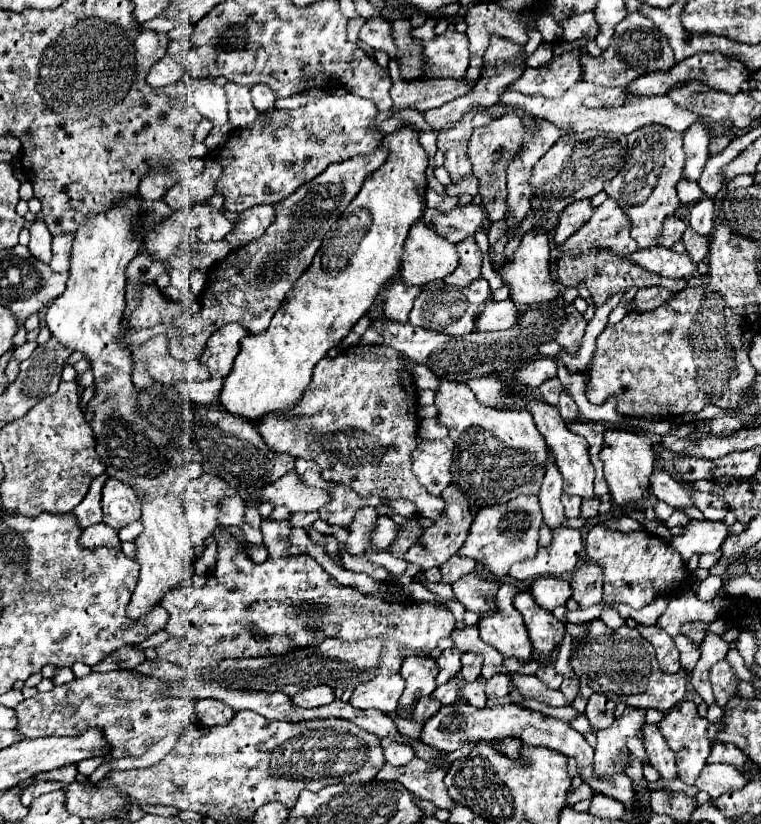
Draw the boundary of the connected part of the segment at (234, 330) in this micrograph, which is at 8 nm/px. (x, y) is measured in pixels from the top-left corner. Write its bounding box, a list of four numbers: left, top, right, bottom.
[199,324,249,378]

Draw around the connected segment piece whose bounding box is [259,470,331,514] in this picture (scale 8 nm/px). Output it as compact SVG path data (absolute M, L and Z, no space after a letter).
M293 470L281 476L277 482L263 486L259 492L259 498L261 502L269 502L273 506L287 506L291 514L315 512L331 500L325 490L303 486Z

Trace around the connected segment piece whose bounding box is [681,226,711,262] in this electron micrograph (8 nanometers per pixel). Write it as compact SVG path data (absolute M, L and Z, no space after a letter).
M687 226L687 230L683 232L683 238L685 242L685 248L687 248L687 254L695 260L695 262L701 262L707 252L709 252L709 244L711 244L711 238L709 236L701 236L697 234L691 226Z

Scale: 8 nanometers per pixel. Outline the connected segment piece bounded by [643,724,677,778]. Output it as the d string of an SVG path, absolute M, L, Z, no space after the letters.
M647 724L645 726L645 736L643 744L647 748L651 766L661 774L661 778L673 778L677 776L677 766L675 766L675 758L673 752L669 750L665 738L661 738L661 732L655 724Z

